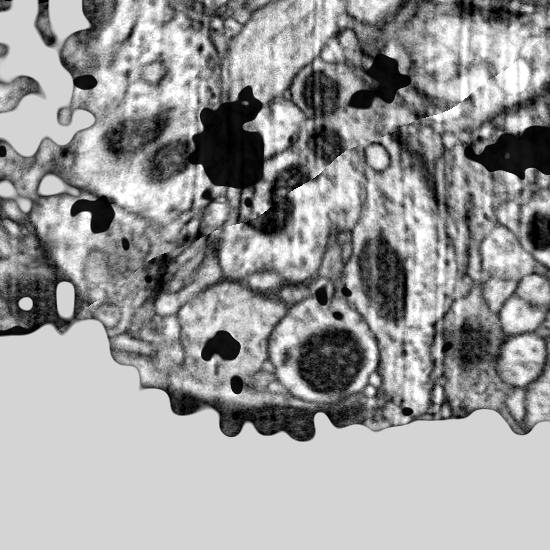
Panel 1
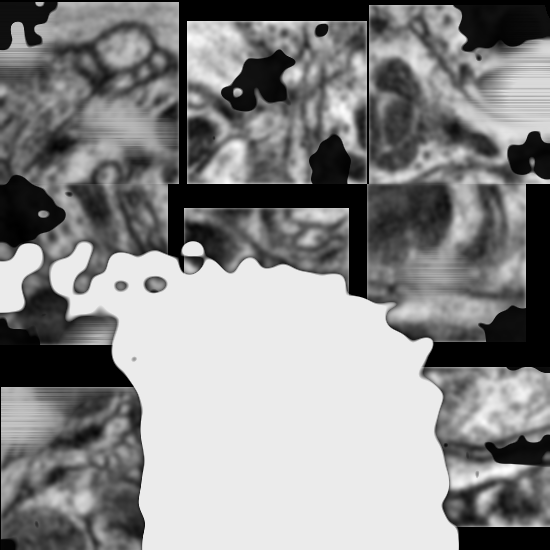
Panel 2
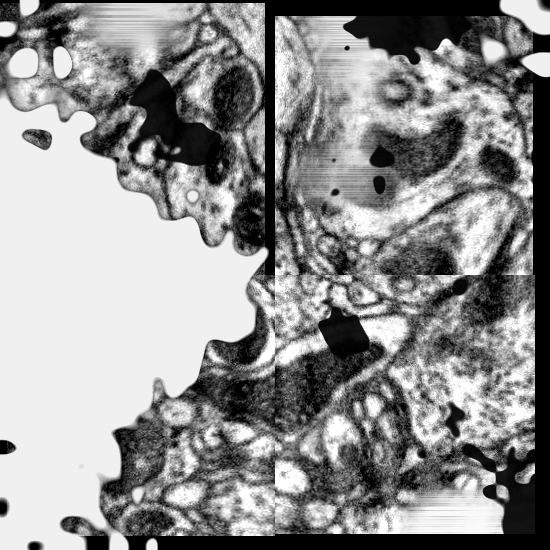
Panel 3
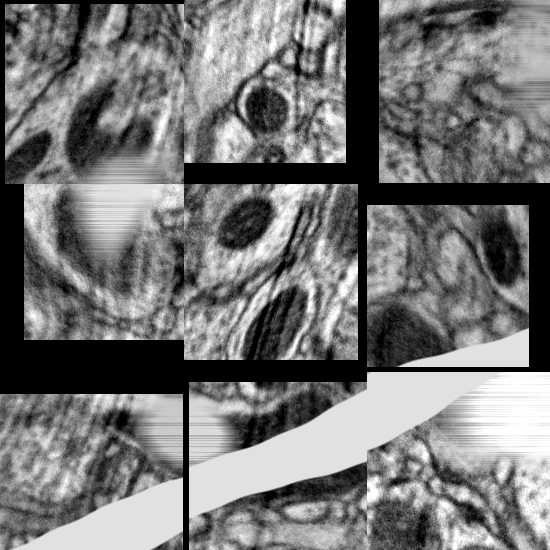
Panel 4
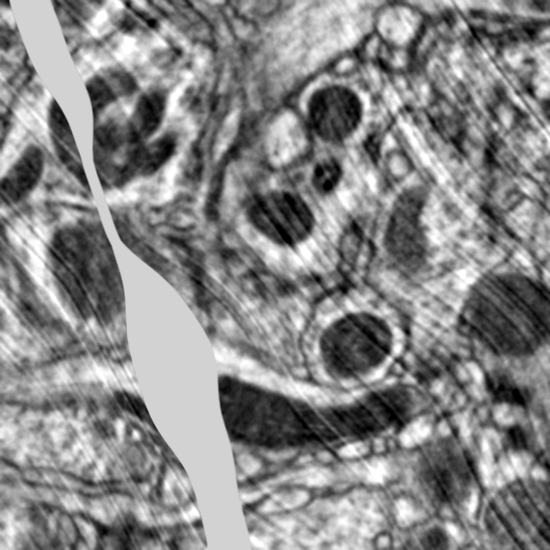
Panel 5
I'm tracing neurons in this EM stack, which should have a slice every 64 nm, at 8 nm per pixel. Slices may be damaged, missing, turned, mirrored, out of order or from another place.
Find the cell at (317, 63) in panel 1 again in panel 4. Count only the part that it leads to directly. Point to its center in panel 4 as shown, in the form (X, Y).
(265, 108)

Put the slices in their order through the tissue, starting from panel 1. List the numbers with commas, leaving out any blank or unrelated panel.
1, 3, 4, 5, 2

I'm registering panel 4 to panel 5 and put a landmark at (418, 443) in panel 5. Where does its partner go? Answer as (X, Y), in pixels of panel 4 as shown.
(375, 503)

